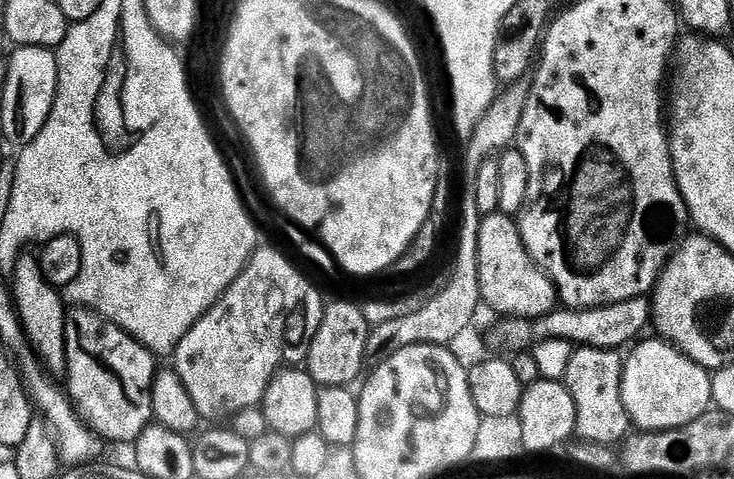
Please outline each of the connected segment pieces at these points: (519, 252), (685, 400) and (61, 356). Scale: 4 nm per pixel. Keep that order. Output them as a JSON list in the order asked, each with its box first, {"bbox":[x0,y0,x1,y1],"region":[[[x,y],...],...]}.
[{"bbox":[475,214,558,320],"region":[[[488,214],[483,217],[482,223],[475,233],[478,244],[476,262],[480,275],[480,299],[485,305],[489,304],[496,312],[501,312],[504,318],[519,318],[521,320],[539,320],[547,316],[558,304],[558,289],[552,283],[549,273],[544,272],[532,261],[520,232],[516,229],[517,221],[513,217],[503,214]]]},{"bbox":[620,338,713,432],"region":[[[659,338],[648,339],[641,339],[631,349],[633,352],[626,356],[620,389],[629,421],[637,429],[650,432],[667,432],[670,428],[681,428],[684,424],[689,424],[691,420],[697,420],[702,413],[713,407],[712,376],[709,369],[703,368],[701,364],[696,364],[690,357],[684,356],[671,344]]]},{"bbox":[10,255,68,373],"region":[[[21,255],[14,265],[14,271],[16,273],[11,273],[10,276],[12,298],[16,302],[16,312],[20,315],[20,325],[24,327],[28,343],[32,345],[36,357],[49,373],[63,373],[68,364],[64,342],[65,301],[62,299],[61,293],[49,284],[40,268],[39,259],[35,255]]]}]

